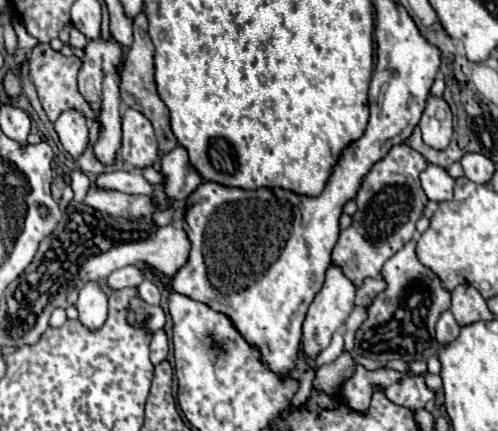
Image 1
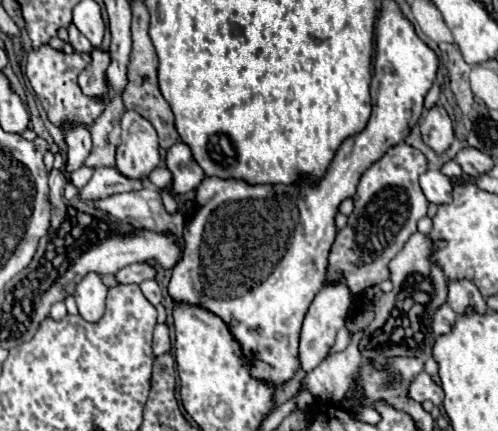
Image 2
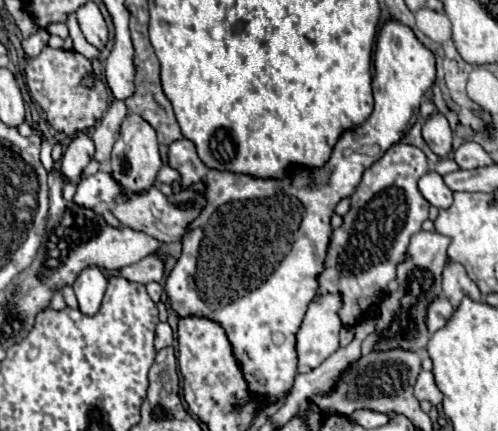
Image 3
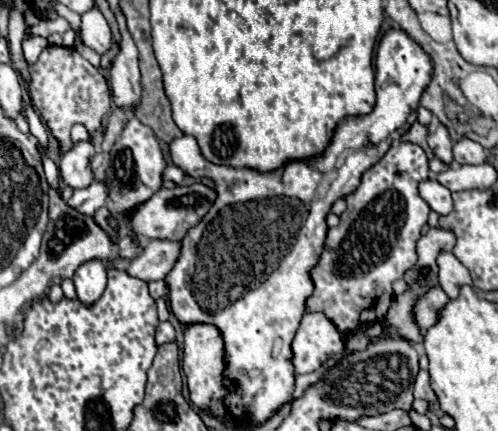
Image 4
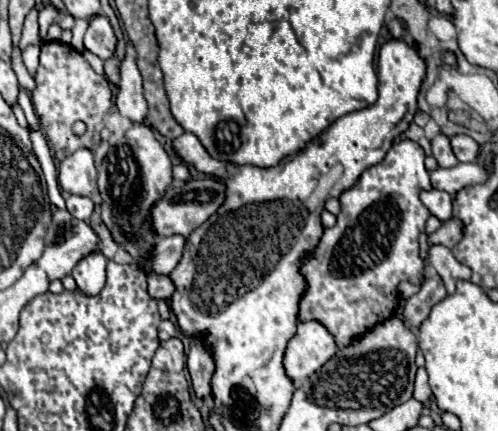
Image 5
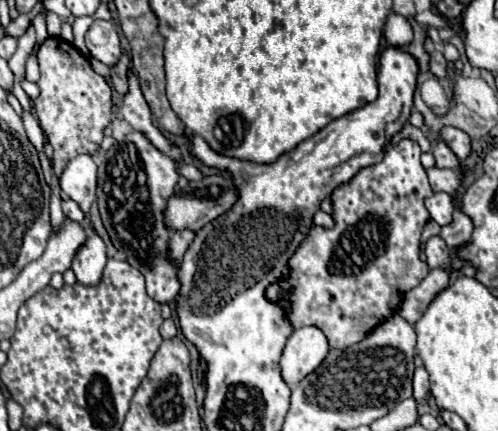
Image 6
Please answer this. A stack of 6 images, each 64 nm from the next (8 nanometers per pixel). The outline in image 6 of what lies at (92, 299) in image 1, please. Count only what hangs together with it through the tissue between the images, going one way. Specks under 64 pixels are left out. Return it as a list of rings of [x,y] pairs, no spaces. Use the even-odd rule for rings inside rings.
[[[94,232],[88,236],[88,244],[80,248],[76,260],[72,262],[72,270],[76,280],[84,286],[98,286],[102,280],[102,272],[107,263],[106,246],[100,236]]]

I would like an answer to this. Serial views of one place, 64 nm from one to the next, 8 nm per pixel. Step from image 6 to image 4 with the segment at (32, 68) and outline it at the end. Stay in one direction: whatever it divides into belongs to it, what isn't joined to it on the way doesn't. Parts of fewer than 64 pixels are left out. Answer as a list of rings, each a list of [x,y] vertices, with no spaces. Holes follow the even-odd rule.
[[[32,36],[32,38],[26,38],[22,42],[22,48],[24,48],[24,58],[28,64],[34,64],[40,56],[40,52],[48,46],[48,40],[42,38],[42,36]]]

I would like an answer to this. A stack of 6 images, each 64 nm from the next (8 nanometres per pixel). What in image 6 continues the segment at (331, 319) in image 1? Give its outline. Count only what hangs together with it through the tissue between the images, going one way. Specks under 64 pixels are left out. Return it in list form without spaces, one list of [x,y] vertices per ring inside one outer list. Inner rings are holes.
[[[304,326],[294,330],[282,352],[280,368],[282,378],[294,386],[314,372],[330,352],[326,334],[316,326]]]

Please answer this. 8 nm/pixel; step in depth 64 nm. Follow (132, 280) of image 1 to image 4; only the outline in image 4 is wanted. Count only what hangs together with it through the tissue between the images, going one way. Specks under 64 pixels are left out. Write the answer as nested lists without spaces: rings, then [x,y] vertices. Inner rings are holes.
[[[142,240],[142,242],[148,242],[148,250],[144,250],[142,256],[132,260],[126,272],[144,282],[164,280],[166,274],[172,270],[174,262],[178,260],[180,244],[168,240]]]

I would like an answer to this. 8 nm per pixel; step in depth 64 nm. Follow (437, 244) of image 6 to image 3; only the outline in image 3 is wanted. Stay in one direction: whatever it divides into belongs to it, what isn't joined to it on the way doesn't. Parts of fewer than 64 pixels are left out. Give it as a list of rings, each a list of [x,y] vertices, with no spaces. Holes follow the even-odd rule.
[[[446,262],[442,276],[444,276],[444,284],[442,284],[444,296],[450,300],[450,304],[454,308],[460,306],[464,296],[468,296],[474,302],[482,302],[478,286],[466,276],[466,272],[464,272],[464,268],[460,268],[460,264]]]

